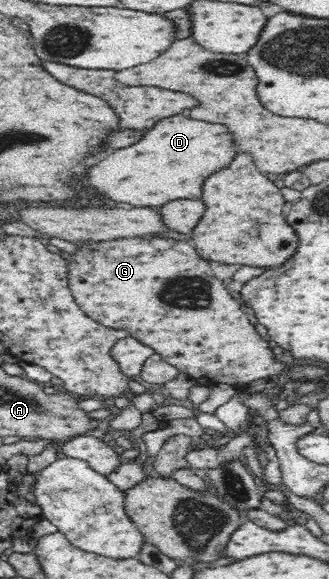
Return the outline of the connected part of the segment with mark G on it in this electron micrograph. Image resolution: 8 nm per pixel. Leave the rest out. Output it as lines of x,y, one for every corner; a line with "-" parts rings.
148,235
148,238
118,236
106,241
80,240
73,244
74,250
70,252
70,258
68,260
64,259
68,273
68,292
74,297
74,301
76,301
80,310
95,323
112,330
125,330
130,337
152,349
168,364
176,367
179,371
182,370
185,375
192,379
210,385
223,382
235,388
244,388
254,380
269,378
274,374
278,375
283,370
283,364
273,359
272,350
268,347
268,343
265,342
262,336
258,335
256,329
248,320
248,314
242,310
240,302
228,293
225,282
214,275
212,268
206,262
207,260
197,253
194,244
188,244
184,240
174,240
174,238
158,238
156,235

